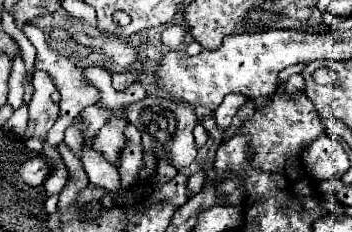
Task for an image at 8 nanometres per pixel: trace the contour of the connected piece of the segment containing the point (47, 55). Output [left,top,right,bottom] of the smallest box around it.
[23,26,97,144]

